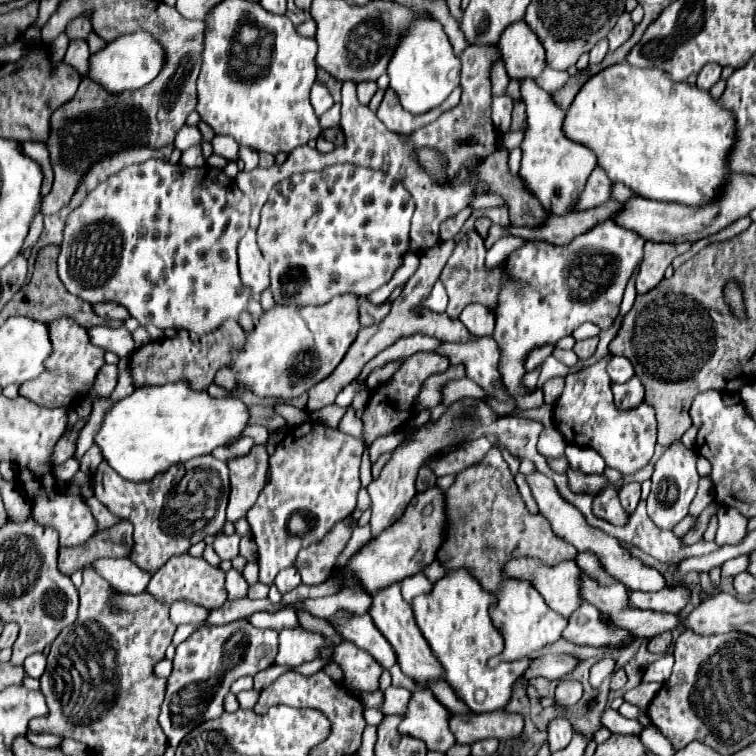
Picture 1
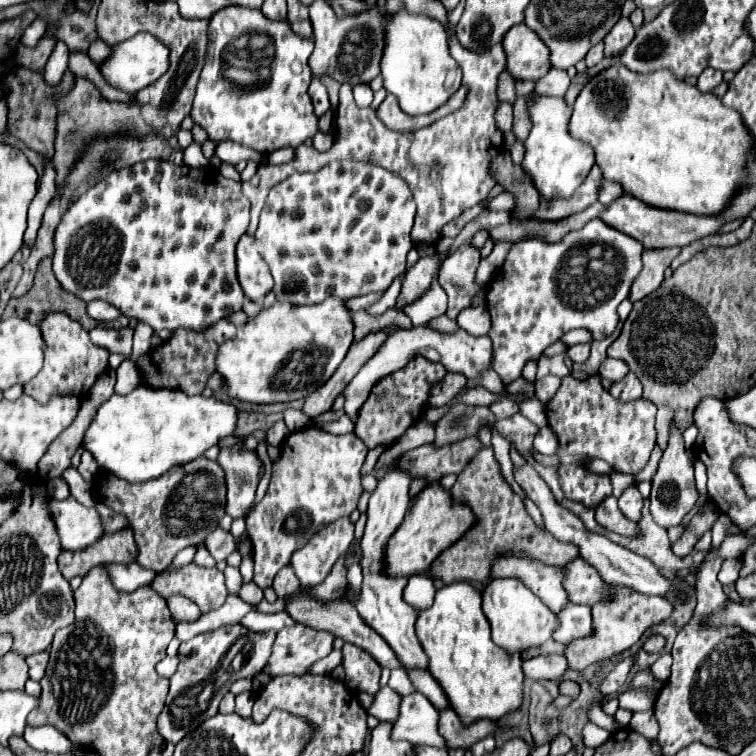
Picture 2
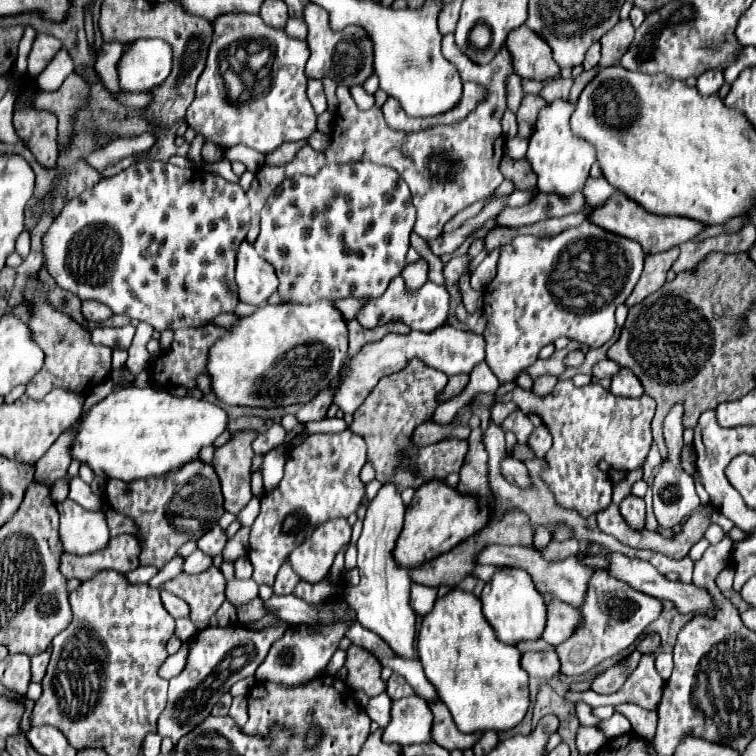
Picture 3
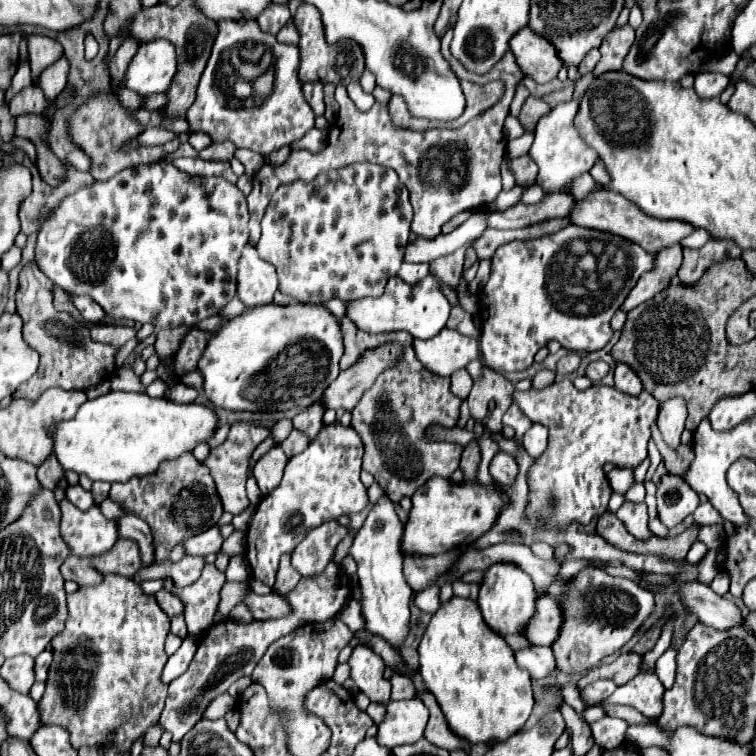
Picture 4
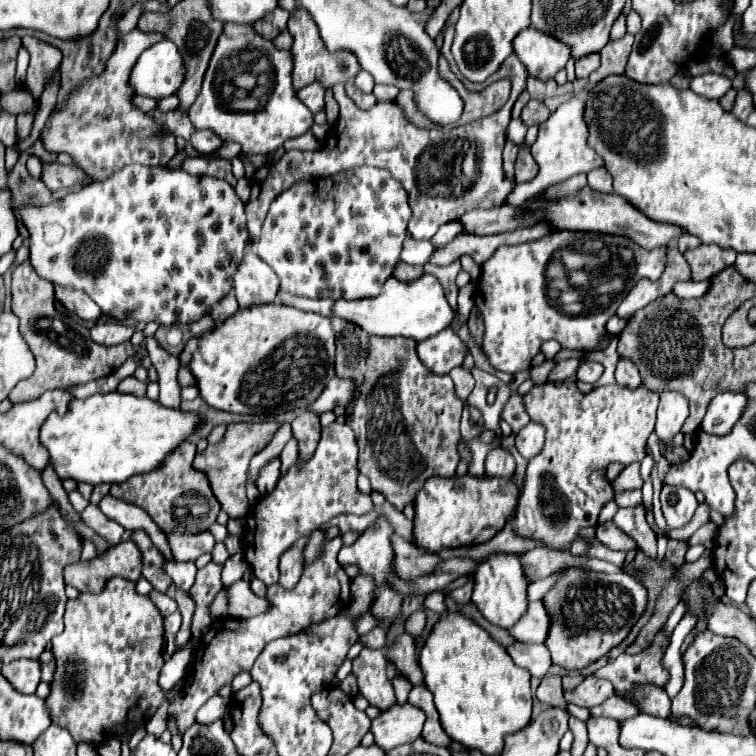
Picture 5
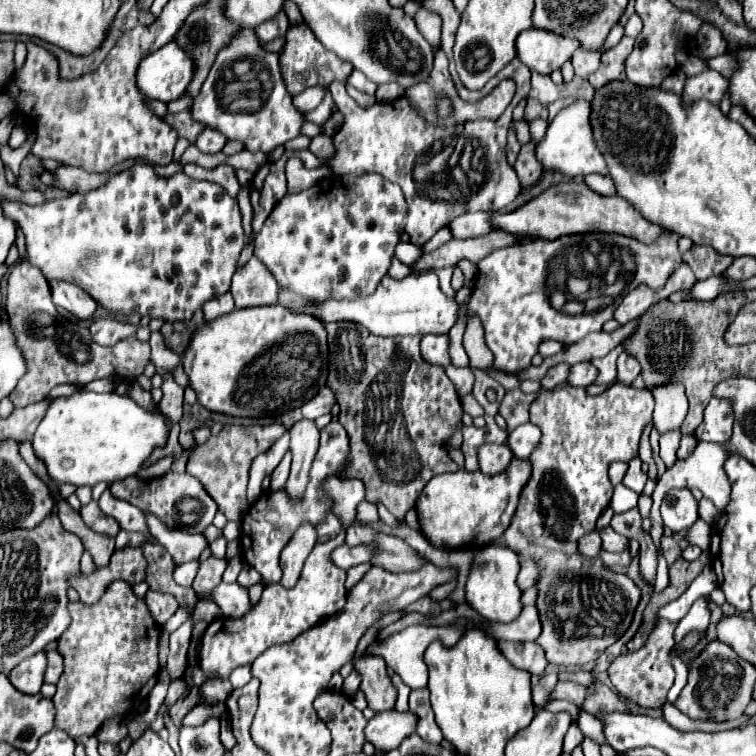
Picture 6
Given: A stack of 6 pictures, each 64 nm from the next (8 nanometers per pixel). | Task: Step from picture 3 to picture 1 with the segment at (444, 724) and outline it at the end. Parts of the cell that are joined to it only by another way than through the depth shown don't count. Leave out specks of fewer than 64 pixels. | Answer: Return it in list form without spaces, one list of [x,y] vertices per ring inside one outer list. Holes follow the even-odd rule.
[[[506,710],[486,712],[486,714],[452,714],[450,728],[452,728],[458,744],[474,744],[474,742],[484,740],[484,738],[504,740],[504,738],[518,738],[522,734],[524,718],[522,718],[522,714],[510,714]]]

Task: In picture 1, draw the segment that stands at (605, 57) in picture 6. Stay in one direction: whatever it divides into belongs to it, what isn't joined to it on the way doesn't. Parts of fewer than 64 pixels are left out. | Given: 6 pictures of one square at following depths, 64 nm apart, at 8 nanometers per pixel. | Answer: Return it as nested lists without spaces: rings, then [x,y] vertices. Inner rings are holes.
[[[624,12],[624,14],[618,18],[618,22],[616,22],[616,26],[612,28],[612,32],[608,34],[610,50],[616,50],[620,44],[624,44],[624,42],[630,38],[632,30],[634,30],[632,18],[630,18],[630,14],[628,14],[628,12]]]

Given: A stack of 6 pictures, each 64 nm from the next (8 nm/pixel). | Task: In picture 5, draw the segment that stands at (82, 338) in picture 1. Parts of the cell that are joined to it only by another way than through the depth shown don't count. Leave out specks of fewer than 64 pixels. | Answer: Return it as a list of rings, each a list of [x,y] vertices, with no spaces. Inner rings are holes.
[[[30,262],[18,264],[14,268],[12,312],[20,318],[20,332],[36,356],[36,372],[28,380],[22,380],[10,392],[8,398],[12,404],[24,402],[24,400],[36,400],[40,394],[44,394],[50,388],[68,390],[72,386],[110,376],[114,370],[120,368],[120,364],[130,354],[138,352],[138,358],[142,358],[146,354],[144,350],[134,348],[130,342],[124,342],[118,346],[102,346],[102,344],[92,342],[88,338],[88,330],[84,326],[80,326],[74,318],[56,310],[54,284],[50,280],[44,280],[42,276],[38,276]]]

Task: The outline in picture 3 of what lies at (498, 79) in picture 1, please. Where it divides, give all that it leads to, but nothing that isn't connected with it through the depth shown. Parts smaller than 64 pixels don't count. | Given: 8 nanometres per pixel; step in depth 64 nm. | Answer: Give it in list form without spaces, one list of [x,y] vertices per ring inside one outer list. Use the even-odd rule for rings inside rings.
[[[512,74],[506,82],[506,102],[508,102],[508,108],[512,112],[516,112],[516,108],[520,106],[520,100],[522,100],[522,88],[520,88],[520,78],[516,74]]]

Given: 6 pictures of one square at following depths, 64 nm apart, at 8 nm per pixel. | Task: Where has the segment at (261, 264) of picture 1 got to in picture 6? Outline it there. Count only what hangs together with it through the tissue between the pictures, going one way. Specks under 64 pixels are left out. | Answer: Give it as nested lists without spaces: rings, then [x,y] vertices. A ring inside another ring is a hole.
[[[252,256],[242,268],[232,276],[230,288],[236,308],[250,306],[270,306],[278,300],[278,284],[272,272],[260,264],[256,256]]]

